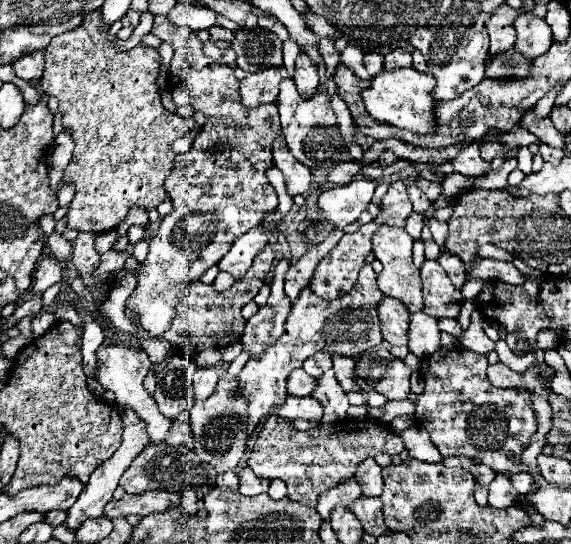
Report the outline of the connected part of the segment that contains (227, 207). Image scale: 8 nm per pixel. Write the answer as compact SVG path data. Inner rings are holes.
M155 16L153 30L163 42L169 42L174 52L169 68L171 80L171 96L177 106L193 106L197 112L205 114L205 128L201 136L195 138L189 152L179 154L175 158L173 170L165 182L167 194L173 204L173 212L161 220L157 236L149 244L149 254L143 260L143 272L137 276L137 288L127 300L127 308L139 316L143 330L149 332L151 338L161 338L173 322L177 312L177 304L181 296L185 296L185 286L199 280L199 276L219 264L219 260L229 252L233 242L257 226L271 210L277 208L277 192L267 182L267 168L273 166L271 144L279 132L279 116L275 104L263 104L259 108L247 110L239 102L239 80L233 74L233 68L209 62L203 52L203 43L190 28L175 28L167 16Z

